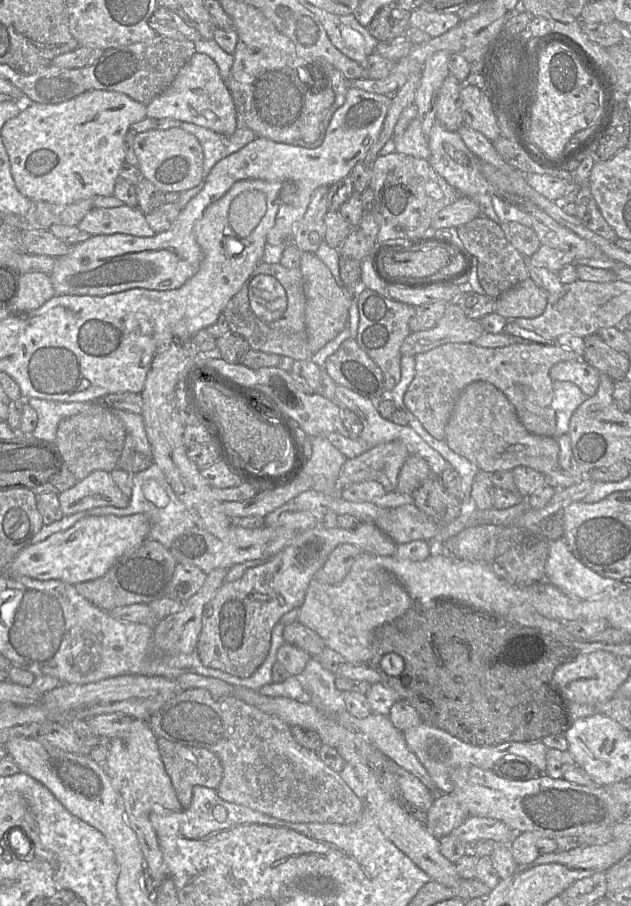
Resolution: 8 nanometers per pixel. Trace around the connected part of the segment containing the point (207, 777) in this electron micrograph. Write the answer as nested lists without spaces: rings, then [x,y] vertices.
[[[157,738],[157,746],[184,809],[192,803],[195,785],[218,788],[223,777],[223,766],[217,755],[205,748],[184,746],[164,738]]]

